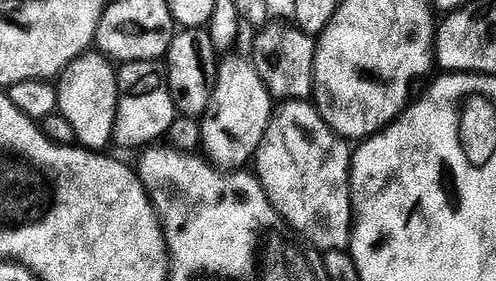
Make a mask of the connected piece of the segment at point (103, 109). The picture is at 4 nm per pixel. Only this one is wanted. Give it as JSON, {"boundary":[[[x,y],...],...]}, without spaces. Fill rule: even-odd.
{"boundary":[[[99,53],[79,55],[64,74],[59,76],[58,90],[60,93],[59,114],[64,115],[66,121],[70,121],[76,134],[77,144],[90,151],[103,152],[104,146],[113,142],[116,106],[122,94],[122,87],[118,82],[118,71],[113,62]]]}

